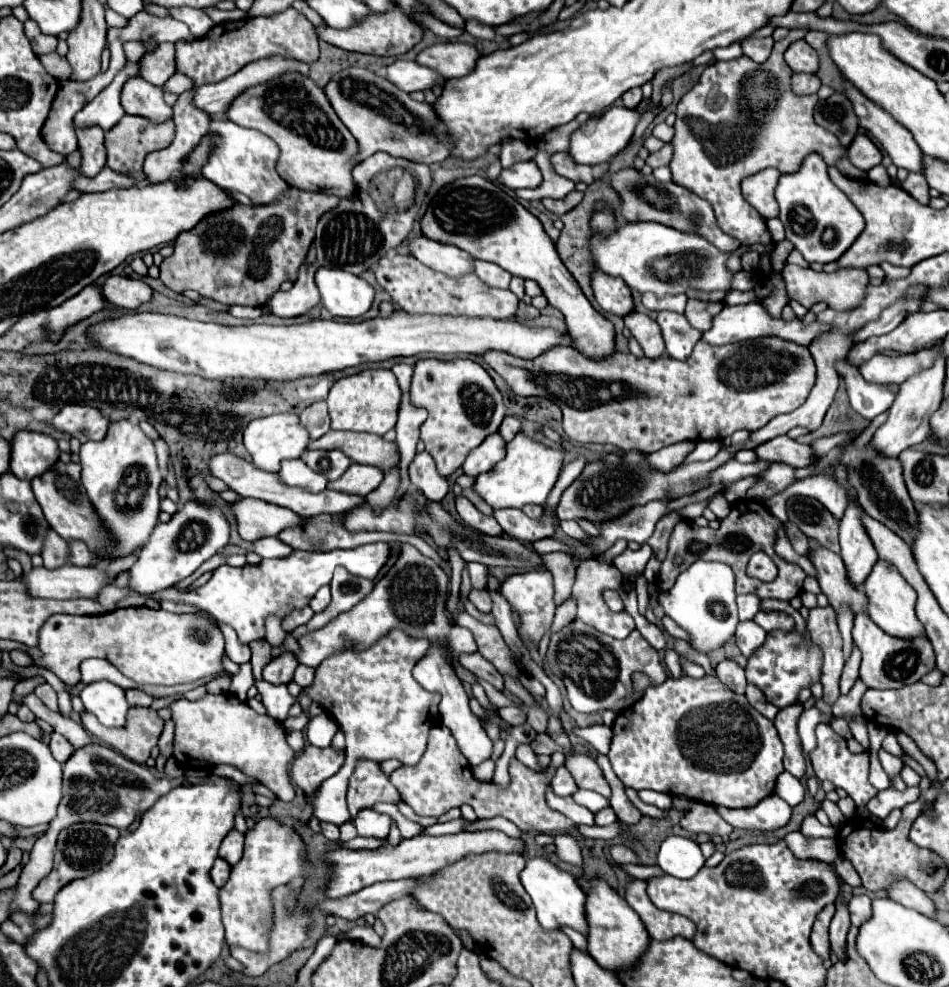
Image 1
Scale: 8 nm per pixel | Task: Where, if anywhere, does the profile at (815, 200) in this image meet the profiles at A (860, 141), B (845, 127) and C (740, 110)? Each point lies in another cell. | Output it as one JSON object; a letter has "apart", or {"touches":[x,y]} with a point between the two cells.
{"A":"apart","B":"apart","C":{"touches":[803,159]}}

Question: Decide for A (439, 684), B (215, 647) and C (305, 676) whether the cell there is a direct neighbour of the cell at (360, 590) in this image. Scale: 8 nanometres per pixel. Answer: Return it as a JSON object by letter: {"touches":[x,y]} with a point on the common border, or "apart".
{"A":{"touches":[340,613]},"B":"apart","C":"apart"}

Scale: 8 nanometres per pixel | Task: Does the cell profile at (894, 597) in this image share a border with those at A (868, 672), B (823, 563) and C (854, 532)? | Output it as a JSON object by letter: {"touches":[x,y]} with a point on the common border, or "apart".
{"A":{"touches":[891,634]},"B":{"touches":[867,597]},"C":{"touches":[869,573]}}

